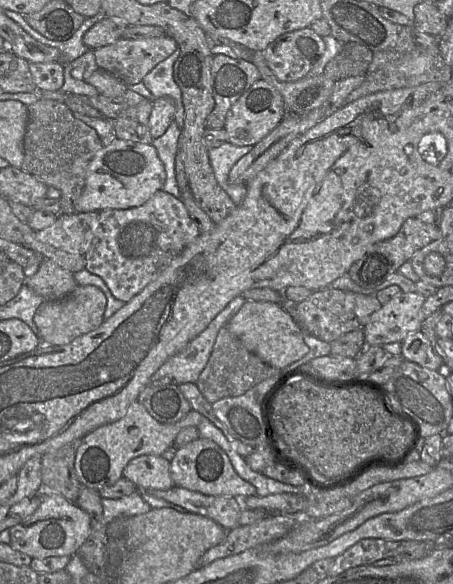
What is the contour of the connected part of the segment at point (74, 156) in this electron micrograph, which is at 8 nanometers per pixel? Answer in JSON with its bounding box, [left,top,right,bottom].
[21,98,103,214]

